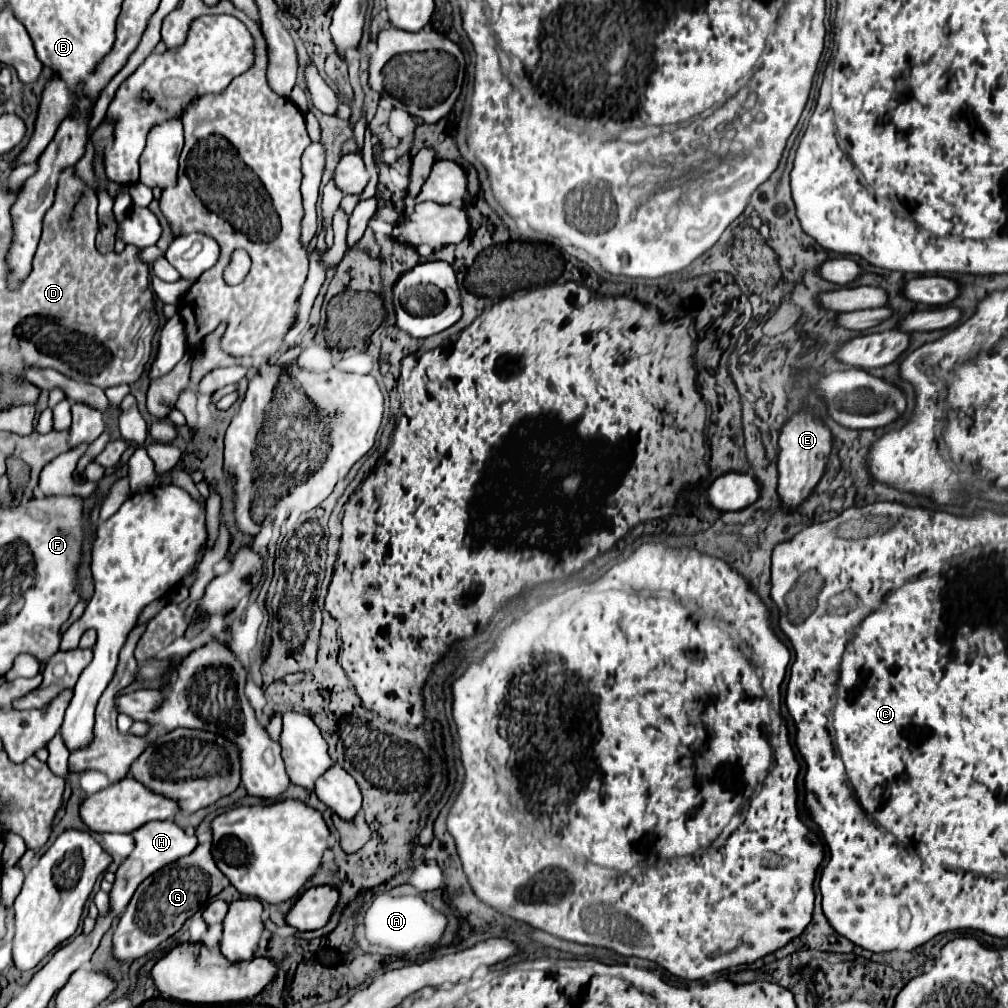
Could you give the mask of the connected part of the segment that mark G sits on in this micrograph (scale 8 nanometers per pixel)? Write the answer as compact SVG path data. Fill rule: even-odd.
M200 824L196 828L198 848L190 856L182 856L176 864L168 864L162 872L148 876L134 892L130 904L126 906L114 934L112 934L112 958L120 962L132 962L146 952L154 950L160 942L170 938L182 928L182 924L202 906L222 890L224 874L216 868L212 860L212 836L210 828Z

